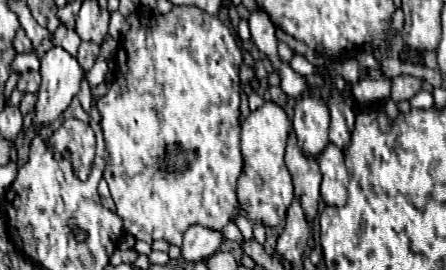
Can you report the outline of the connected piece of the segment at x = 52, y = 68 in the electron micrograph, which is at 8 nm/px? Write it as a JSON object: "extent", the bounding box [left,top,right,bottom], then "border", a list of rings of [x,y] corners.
{"extent":[34,45,84,129],"border":[[[54,45],[40,57],[40,75],[42,85],[34,115],[36,129],[62,115],[72,97],[80,91],[84,71],[68,51]]]}

